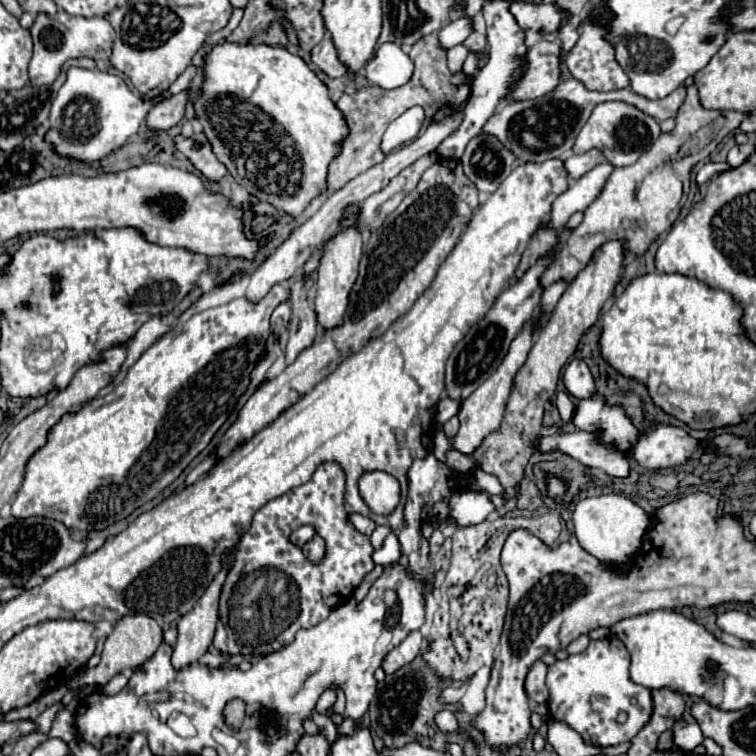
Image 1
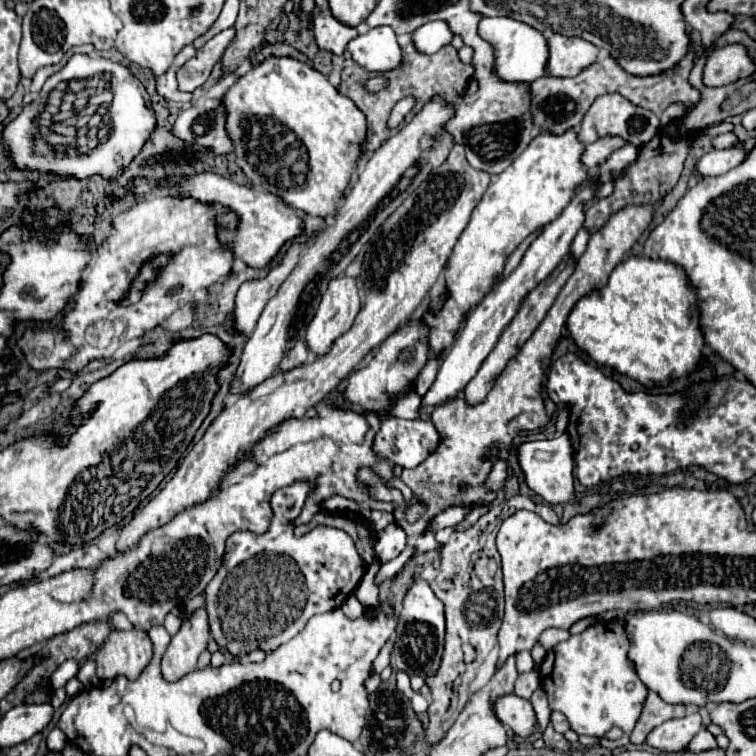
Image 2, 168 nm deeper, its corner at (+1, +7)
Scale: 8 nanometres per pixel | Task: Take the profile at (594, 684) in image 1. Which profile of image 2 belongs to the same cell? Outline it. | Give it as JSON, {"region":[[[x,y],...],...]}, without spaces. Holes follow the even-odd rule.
{"region":[[[597,622],[589,626],[585,632],[571,636],[567,642],[553,646],[539,672],[541,686],[549,698],[549,706],[559,710],[569,720],[569,726],[577,734],[589,734],[601,738],[601,746],[615,750],[629,744],[629,734],[637,724],[643,702],[647,698],[647,688],[639,680],[633,664],[627,658],[629,640],[625,628],[613,622]],[[593,660],[597,660],[597,672],[593,674]],[[613,726],[623,730],[621,740],[605,740],[605,732]]]}

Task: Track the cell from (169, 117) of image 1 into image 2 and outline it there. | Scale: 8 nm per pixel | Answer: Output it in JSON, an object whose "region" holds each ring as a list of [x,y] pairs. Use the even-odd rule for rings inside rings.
{"region":[[[233,28],[223,30],[221,34],[211,38],[201,50],[197,50],[197,54],[189,62],[185,62],[185,66],[177,72],[179,90],[181,92],[195,92],[199,86],[203,86],[205,80],[209,78],[213,66],[221,58],[225,46],[231,40],[233,40]]]}

